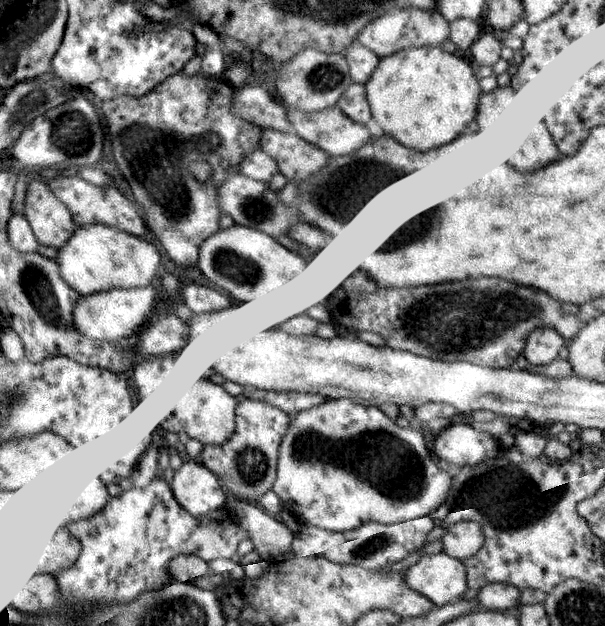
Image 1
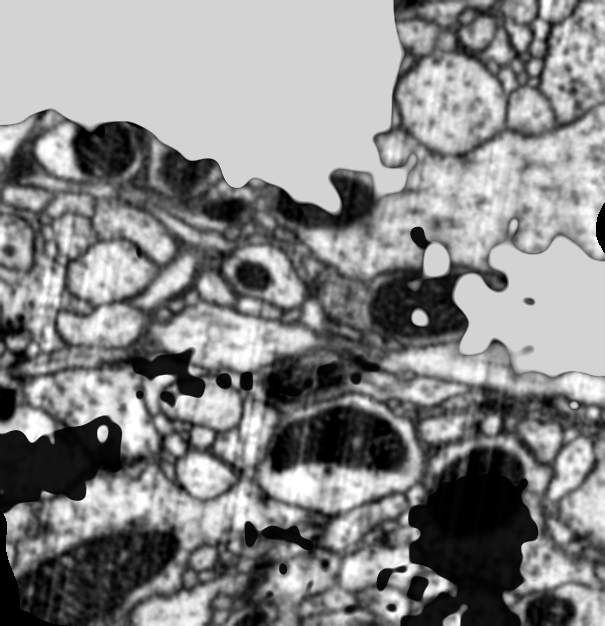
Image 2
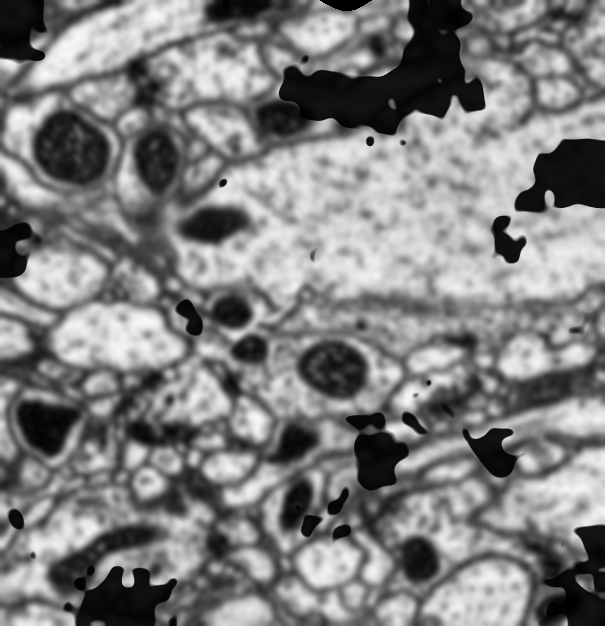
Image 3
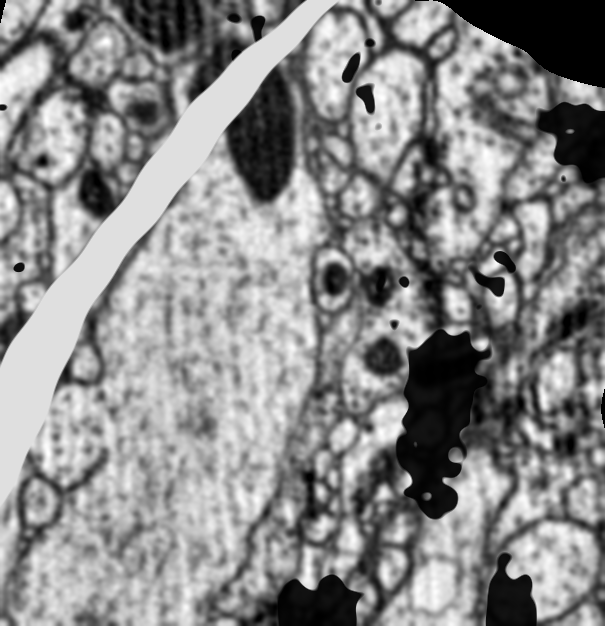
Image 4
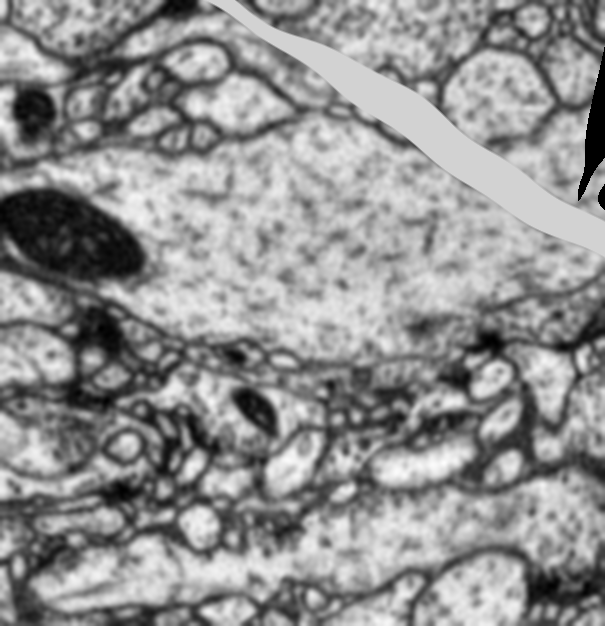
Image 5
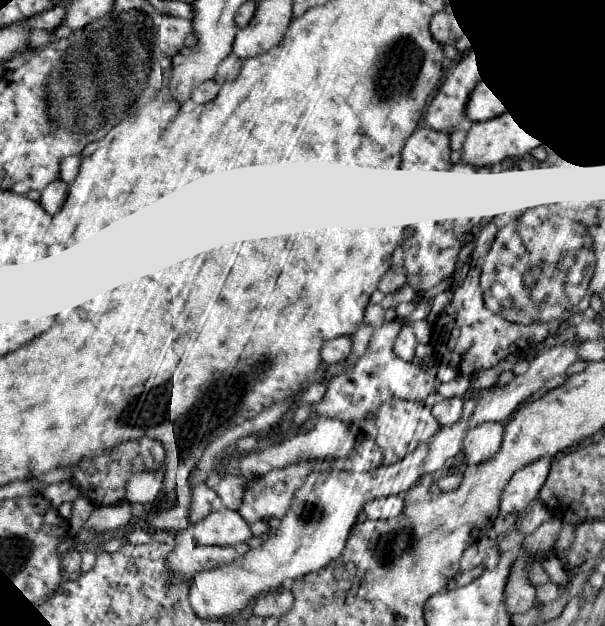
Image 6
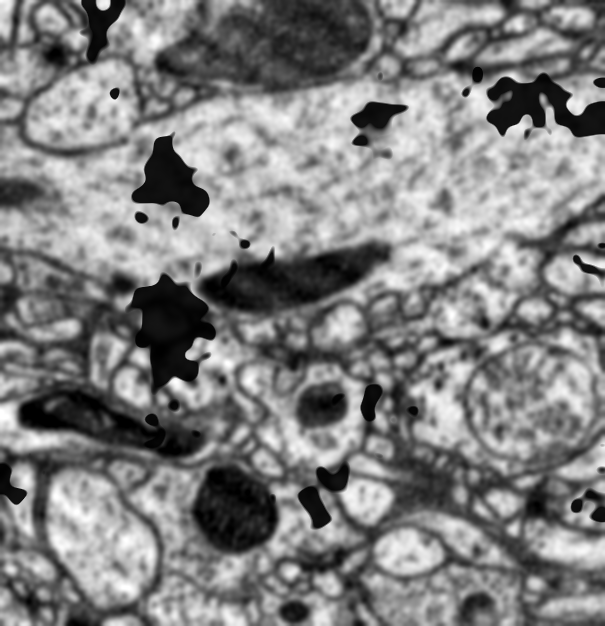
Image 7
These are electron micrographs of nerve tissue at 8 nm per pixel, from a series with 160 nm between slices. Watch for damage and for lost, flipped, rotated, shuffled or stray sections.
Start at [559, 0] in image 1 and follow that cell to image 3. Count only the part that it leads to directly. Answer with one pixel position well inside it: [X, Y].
[514, 17]

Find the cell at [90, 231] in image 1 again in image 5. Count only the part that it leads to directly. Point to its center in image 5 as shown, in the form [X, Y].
[9, 298]

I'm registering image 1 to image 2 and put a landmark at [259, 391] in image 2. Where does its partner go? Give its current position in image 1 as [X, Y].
[256, 406]

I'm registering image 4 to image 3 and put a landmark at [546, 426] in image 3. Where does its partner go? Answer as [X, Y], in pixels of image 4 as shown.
[363, 581]

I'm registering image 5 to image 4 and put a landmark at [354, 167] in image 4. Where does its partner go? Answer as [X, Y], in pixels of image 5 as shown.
[114, 345]

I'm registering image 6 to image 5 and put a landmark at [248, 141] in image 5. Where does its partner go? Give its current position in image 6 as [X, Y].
[187, 137]

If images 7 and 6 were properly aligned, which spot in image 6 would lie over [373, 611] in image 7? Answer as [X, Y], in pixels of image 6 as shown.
[560, 519]

